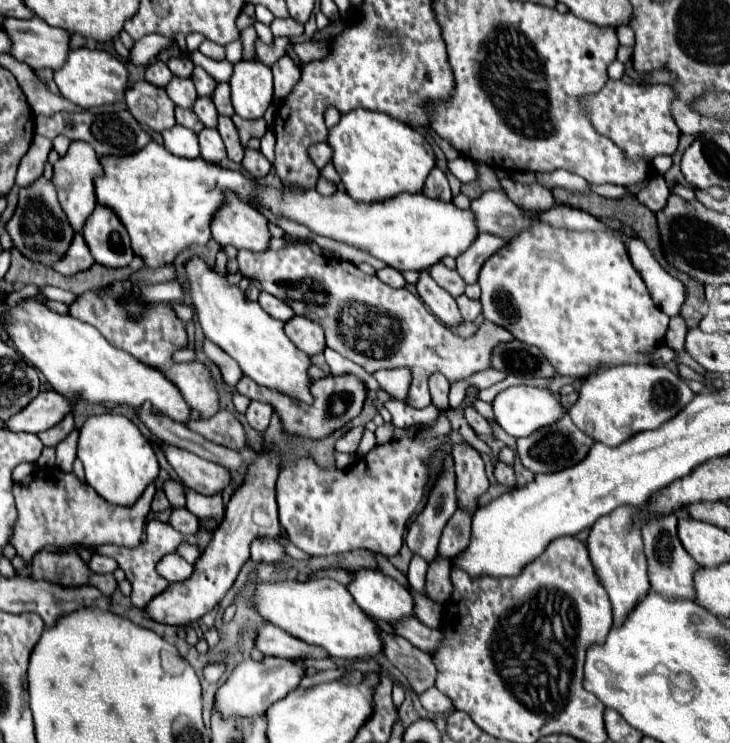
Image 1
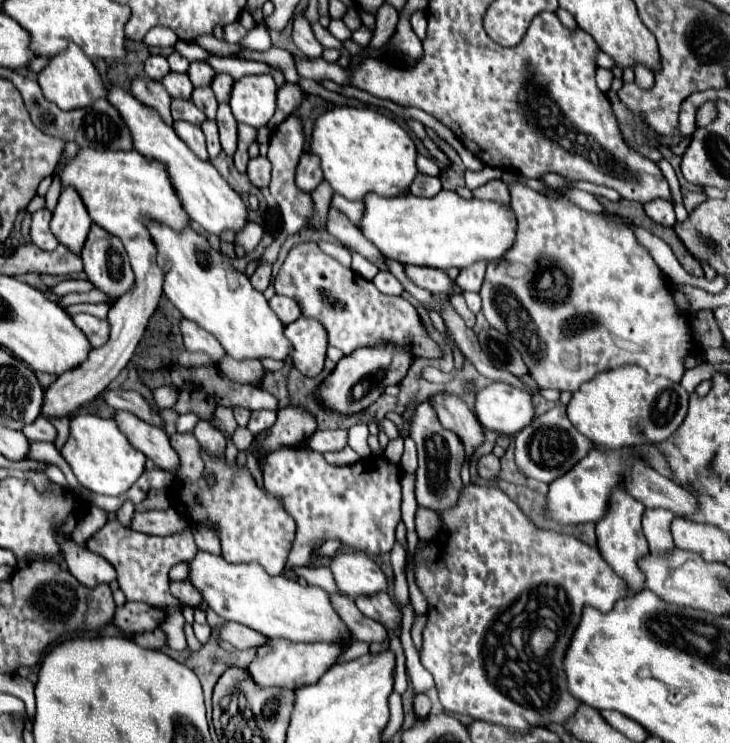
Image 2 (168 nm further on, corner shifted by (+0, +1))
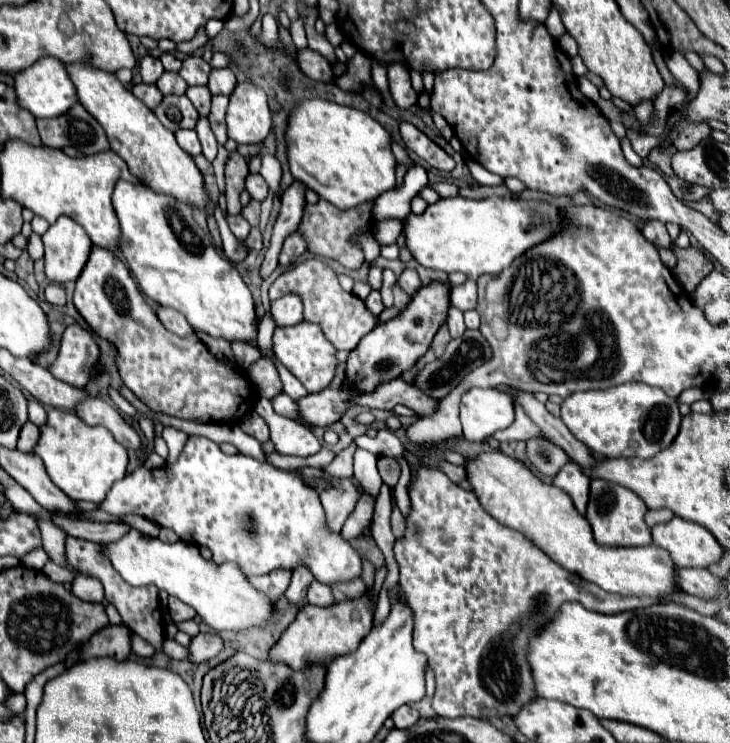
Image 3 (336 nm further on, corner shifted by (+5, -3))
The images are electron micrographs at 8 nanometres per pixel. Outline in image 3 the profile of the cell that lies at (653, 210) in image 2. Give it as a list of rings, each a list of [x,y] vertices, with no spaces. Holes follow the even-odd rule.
[[[649,221],[645,227],[643,227],[643,235],[645,239],[649,239],[649,243],[661,247],[661,249],[671,249],[673,247],[673,241],[665,229],[665,223],[661,221]]]

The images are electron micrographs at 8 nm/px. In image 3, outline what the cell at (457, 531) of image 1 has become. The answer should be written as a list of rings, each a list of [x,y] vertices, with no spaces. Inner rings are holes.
[[[471,387],[461,395],[459,419],[465,425],[465,439],[483,441],[513,423],[513,399],[497,389]]]

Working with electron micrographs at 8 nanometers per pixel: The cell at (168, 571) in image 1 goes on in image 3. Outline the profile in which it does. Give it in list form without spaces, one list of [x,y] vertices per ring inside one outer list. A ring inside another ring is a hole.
[[[169,597],[169,615],[173,619],[173,623],[181,623],[181,621],[189,621],[195,617],[195,611],[191,607],[187,607],[185,603],[181,603],[179,599]]]

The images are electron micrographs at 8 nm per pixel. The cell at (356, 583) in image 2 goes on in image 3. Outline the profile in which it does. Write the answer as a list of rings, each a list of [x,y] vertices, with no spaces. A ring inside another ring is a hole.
[[[189,437],[175,463],[165,463],[159,469],[137,467],[131,475],[119,479],[101,503],[101,509],[115,517],[125,513],[143,515],[159,527],[173,529],[187,543],[209,547],[215,563],[237,563],[245,575],[267,575],[275,569],[293,571],[305,567],[317,581],[327,585],[361,575],[359,553],[339,533],[327,527],[319,495],[311,487],[289,471],[275,469],[241,453],[229,457],[217,443],[205,437]]]

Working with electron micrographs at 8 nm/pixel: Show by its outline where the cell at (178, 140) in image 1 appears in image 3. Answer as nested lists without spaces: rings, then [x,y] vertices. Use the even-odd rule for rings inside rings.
[[[181,129],[181,131],[175,131],[175,137],[177,137],[177,143],[183,151],[187,151],[191,157],[195,155],[201,155],[201,143],[197,139],[197,133],[195,131],[187,131],[187,129]]]

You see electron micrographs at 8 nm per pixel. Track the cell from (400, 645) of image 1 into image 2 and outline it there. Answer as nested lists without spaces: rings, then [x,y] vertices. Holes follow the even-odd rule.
[[[330,595],[332,605],[338,611],[338,615],[344,619],[344,623],[350,627],[352,635],[366,643],[386,643],[390,639],[388,631],[374,619],[362,615],[358,607],[354,605],[354,599],[348,595]]]

